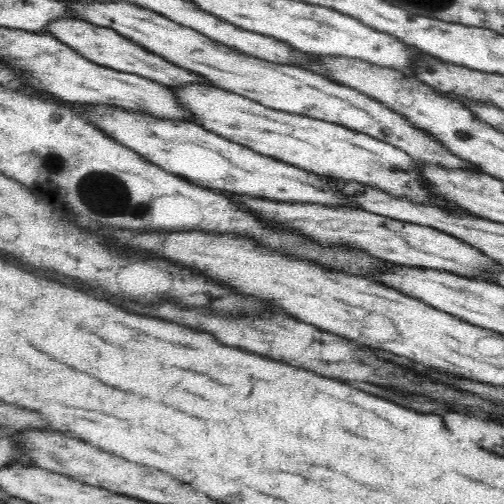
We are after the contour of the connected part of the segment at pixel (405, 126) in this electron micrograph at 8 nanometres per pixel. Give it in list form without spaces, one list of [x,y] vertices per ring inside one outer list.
[[[128,3],[66,4],[69,6],[69,11],[79,18],[83,18],[83,21],[102,28],[112,28],[120,35],[136,41],[136,44],[146,48],[149,52],[156,52],[156,54],[164,56],[165,60],[206,77],[217,88],[253,100],[266,108],[296,116],[307,116],[312,120],[339,125],[350,131],[382,140],[404,151],[412,157],[413,161],[423,164],[423,166],[435,166],[442,170],[459,170],[476,176],[484,174],[482,167],[448,151],[448,148],[444,147],[436,137],[432,137],[422,128],[413,126],[406,117],[402,117],[400,113],[396,112],[396,109],[380,103],[365,95],[364,92],[328,79],[320,73],[240,55],[227,46],[212,42],[192,29],[180,27],[178,24],[156,15],[156,12],[146,11]]]

